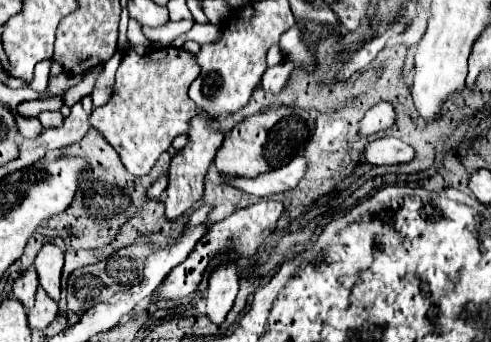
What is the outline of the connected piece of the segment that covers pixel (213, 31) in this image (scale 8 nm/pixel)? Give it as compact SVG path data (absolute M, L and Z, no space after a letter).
M195 23L187 33L182 34L174 41L174 46L182 48L182 45L188 40L194 40L200 44L214 43L219 41L222 32L223 28L221 25Z

